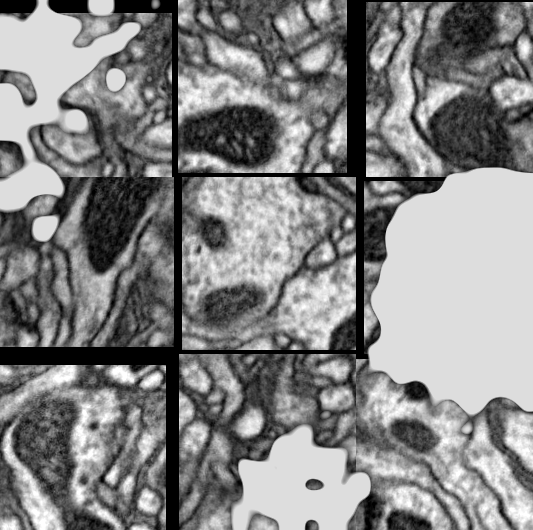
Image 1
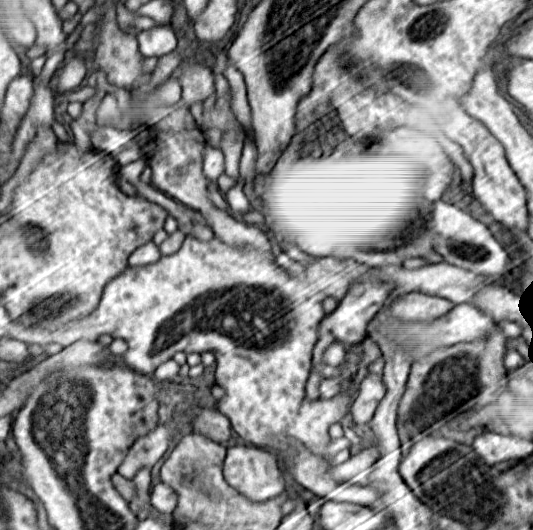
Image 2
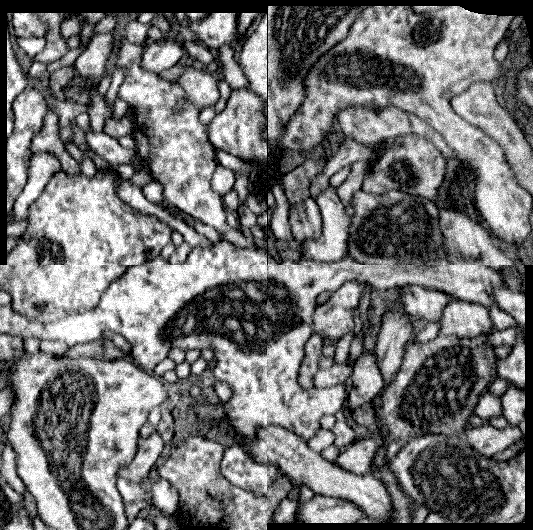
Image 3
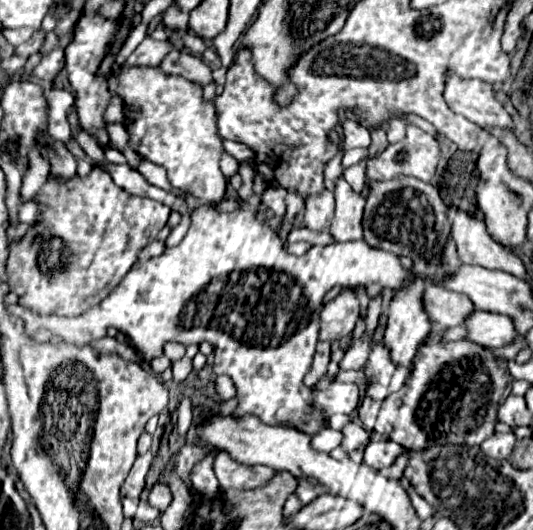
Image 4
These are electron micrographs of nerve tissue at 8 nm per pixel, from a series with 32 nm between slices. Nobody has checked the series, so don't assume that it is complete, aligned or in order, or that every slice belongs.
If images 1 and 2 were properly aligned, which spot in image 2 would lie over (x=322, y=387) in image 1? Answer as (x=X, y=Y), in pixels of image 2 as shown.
(x=143, y=29)

